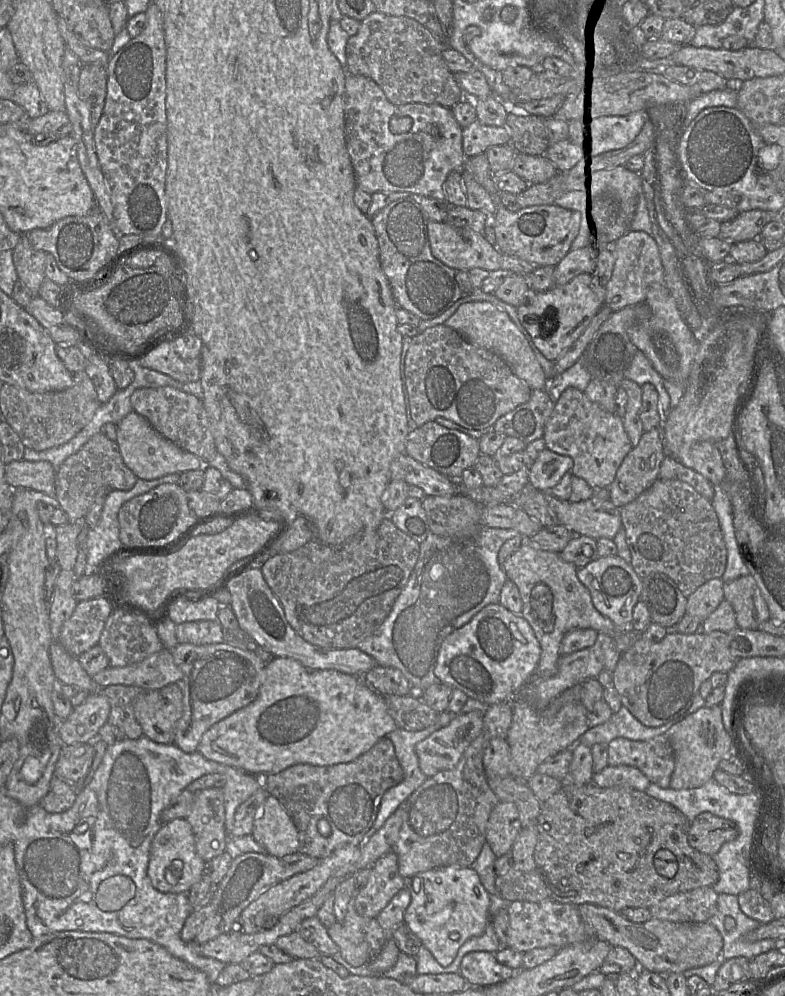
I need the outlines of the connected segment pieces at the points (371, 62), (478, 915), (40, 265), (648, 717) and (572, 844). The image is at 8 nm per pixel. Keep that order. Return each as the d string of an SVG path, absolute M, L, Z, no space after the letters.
M374 11L360 21L358 32L346 44L347 74L371 78L395 105L439 104L452 108L465 94L442 58L446 45L430 30L407 16L391 16Z
M446 866L404 878L411 902L404 923L443 967L450 965L459 948L472 937L481 936L490 922L490 898L478 874L470 867Z
M21 234L19 242L13 249L13 263L18 279L34 296L39 296L39 290L45 279L46 252L35 249L26 235Z
M700 630L693 634L669 632L660 642L653 642L639 635L637 641L626 652L622 653L615 670L612 672L613 686L620 695L622 706L627 707L627 709L633 714L635 718L637 718L643 725L647 727L659 727L685 714L687 710L690 708L695 695L699 693L701 684L704 681L708 680L711 677L711 675L715 672L728 673L735 666L738 659L740 658L736 658L730 652L730 649L728 646L727 633L718 631L718 630L710 632L710 633L704 633Z
M565 781L562 787L546 802L542 803L541 813L536 821L537 844L534 852L536 871L541 875L548 889L548 898L561 903L580 906L593 904L620 912L626 908L648 909L662 900L700 887L712 887L719 879L719 870L712 856L699 852L689 845L688 831L691 822L673 805L655 799L645 791L639 791L625 785L599 787L593 783L576 785Z

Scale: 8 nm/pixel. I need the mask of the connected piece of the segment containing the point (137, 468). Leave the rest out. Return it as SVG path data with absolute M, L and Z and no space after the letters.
M135 411L117 424L116 443L125 465L139 478L154 480L172 473L182 473L204 467L204 462L158 433L146 418Z

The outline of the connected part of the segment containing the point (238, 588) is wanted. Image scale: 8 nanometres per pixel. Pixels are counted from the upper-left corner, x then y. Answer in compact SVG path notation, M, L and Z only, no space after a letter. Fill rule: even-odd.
M250 568L233 578L227 588L231 594L230 608L238 620L239 628L272 656L295 659L310 670L337 670L355 676L362 676L378 666L370 655L357 648L323 649L299 636L288 623L283 607L266 583L261 569Z

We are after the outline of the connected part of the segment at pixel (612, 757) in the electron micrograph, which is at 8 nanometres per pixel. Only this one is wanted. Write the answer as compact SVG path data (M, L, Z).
M666 734L647 741L615 738L608 744L608 765L638 768L651 783L669 788L675 752Z

